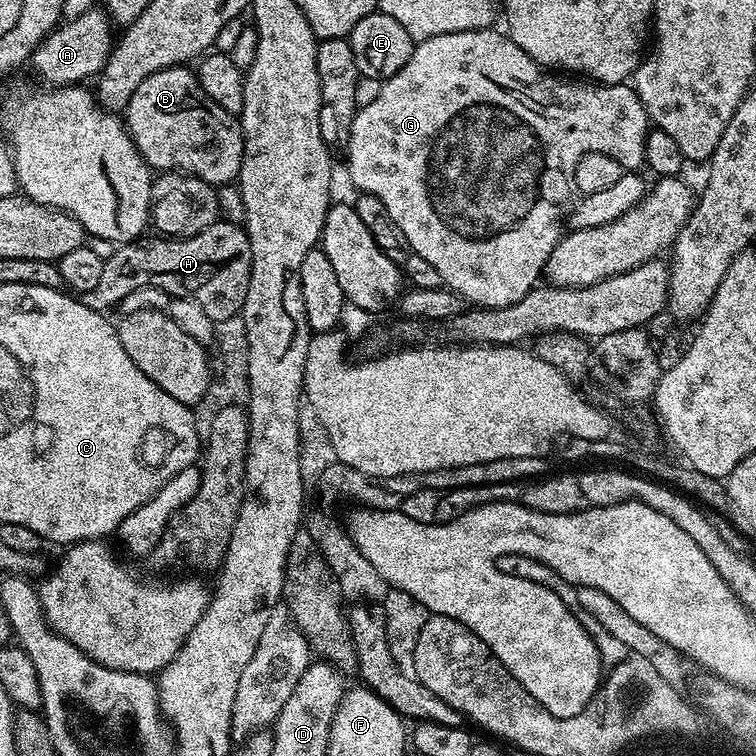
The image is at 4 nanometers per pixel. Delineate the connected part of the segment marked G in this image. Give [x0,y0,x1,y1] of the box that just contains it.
[346,27,650,308]

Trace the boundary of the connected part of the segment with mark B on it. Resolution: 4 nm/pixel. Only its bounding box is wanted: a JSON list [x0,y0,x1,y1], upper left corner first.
[122,67,244,186]

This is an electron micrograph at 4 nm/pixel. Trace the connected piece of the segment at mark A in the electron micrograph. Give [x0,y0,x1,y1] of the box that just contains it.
[30,6,114,88]

